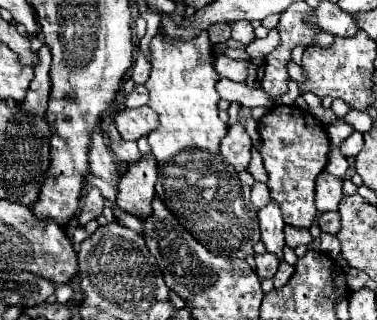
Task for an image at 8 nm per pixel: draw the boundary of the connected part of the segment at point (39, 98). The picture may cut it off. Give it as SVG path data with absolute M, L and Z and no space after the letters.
M47 45L41 47L39 55L39 67L35 67L35 77L29 85L27 97L23 101L23 109L27 113L37 113L43 115L47 109L49 101L49 91L51 91L51 79L49 79L49 67L51 67L51 51Z

